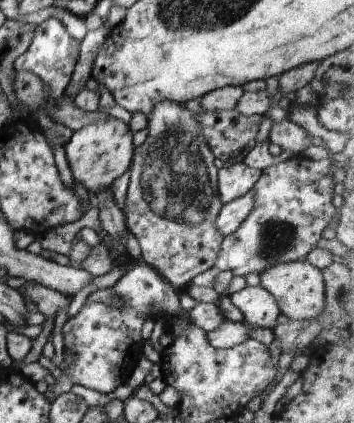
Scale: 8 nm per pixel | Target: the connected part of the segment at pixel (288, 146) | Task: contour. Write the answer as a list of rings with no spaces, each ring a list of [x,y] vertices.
[[[287,118],[281,122],[272,121],[269,141],[280,146],[285,156],[302,154],[310,144],[316,142],[309,137],[308,133],[300,125],[293,123]]]

